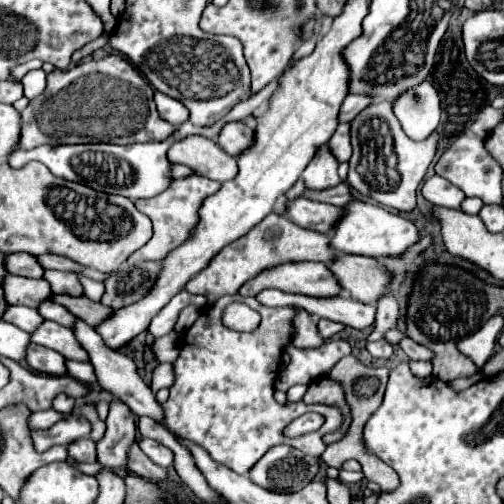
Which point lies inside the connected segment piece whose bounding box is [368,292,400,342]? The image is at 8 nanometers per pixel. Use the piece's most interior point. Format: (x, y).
(387, 308)

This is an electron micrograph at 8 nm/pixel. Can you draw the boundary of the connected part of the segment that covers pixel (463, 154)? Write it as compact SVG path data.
M460 134L440 156L434 166L436 174L450 180L458 186L466 196L476 196L484 204L502 204L502 168L492 156L486 152L482 138L474 134Z

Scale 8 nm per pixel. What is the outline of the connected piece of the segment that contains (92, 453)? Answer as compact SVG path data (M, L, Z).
M92 438L76 440L74 444L68 446L68 454L76 462L96 462L96 442Z

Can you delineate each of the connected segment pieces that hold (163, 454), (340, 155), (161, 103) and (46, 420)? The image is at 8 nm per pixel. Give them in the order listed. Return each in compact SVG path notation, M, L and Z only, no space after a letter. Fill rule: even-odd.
M142 438L142 440L138 442L138 446L140 446L140 450L142 450L154 464L158 464L158 466L162 466L162 468L172 466L172 452L170 452L166 446L162 446L162 444L158 444L158 442L150 440L150 438Z
M338 124L336 132L330 138L330 150L338 158L338 162L346 162L350 158L352 146L350 146L350 124Z
M162 92L154 94L154 102L156 102L158 112L160 112L160 116L164 120L168 120L168 122L172 122L176 126L188 120L188 112L186 112L186 106L182 102L178 102L178 100L162 94Z
M44 410L44 412L38 412L38 414L30 414L28 416L28 430L34 432L34 430L48 430L56 420L60 420L62 414L56 414L50 410Z

